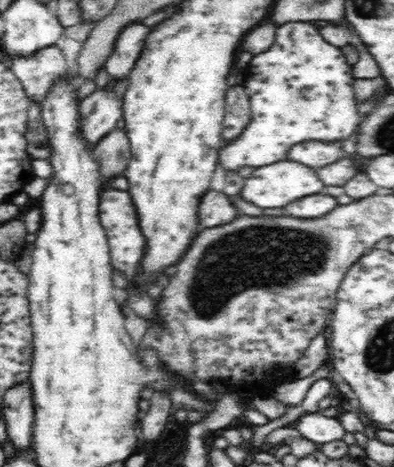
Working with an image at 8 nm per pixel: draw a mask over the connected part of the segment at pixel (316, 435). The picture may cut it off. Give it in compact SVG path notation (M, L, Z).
M317 412L306 413L292 424L302 437L317 444L343 441L346 431L337 419L325 417Z

